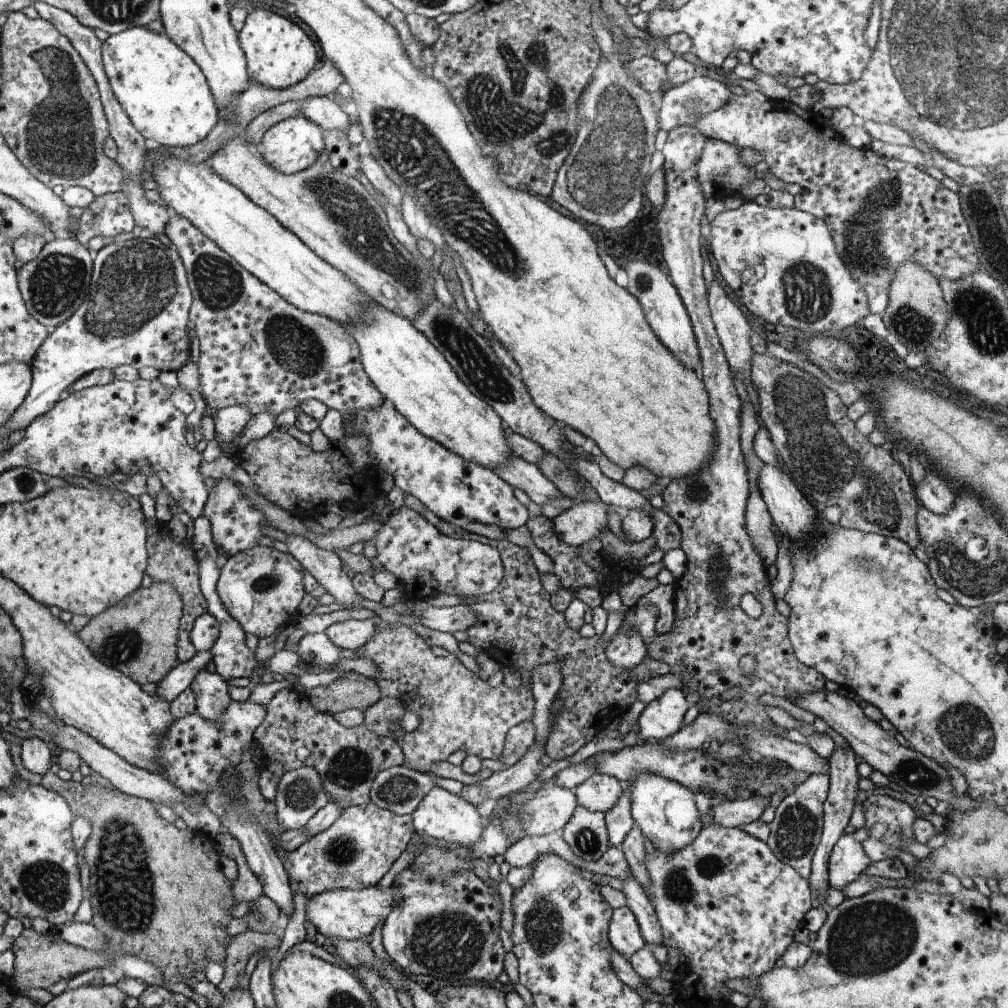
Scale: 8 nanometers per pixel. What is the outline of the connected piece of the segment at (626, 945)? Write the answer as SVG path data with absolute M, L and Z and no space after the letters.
M627 906L614 910L608 936L615 946L616 952L622 954L626 960L642 950L646 943L635 913Z

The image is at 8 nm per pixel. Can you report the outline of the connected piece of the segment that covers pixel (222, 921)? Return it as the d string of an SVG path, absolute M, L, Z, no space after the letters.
M49 771L42 777L42 784L62 794L77 817L84 816L92 822L92 833L84 846L84 858L90 868L88 892L93 908L91 923L105 934L112 946L120 946L126 955L152 963L161 971L166 983L187 983L194 979L196 972L204 971L210 962L222 966L226 964L227 944L230 942L227 930L230 920L234 918L232 908L238 902L233 893L235 881L228 880L222 870L218 870L216 852L212 860L196 858L196 834L188 828L178 829L164 820L149 800L128 795L120 789L110 790L94 779L86 785L73 779L63 781Z

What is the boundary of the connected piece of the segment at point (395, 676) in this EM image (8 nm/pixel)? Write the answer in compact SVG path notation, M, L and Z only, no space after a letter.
M408 625L377 627L371 639L355 651L359 658L371 660L377 665L378 674L375 680L378 682L382 696L400 699L406 711L414 711L420 716L420 724L417 729L411 732L406 731L397 738L403 749L404 766L411 769L426 774L431 773L432 764L451 760L452 754L460 749L465 752L466 756L474 755L480 760L500 759L511 728L533 719L535 696L530 687L522 684L512 689L504 681L499 686L490 686L488 678L480 678L478 674L462 665L462 662L452 653L446 657L438 657L433 654L427 641L412 631Z

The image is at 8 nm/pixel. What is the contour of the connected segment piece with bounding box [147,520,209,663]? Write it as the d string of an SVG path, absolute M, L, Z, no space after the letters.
M163 521L156 529L149 530L150 558L148 559L147 573L153 582L170 581L184 599L184 616L179 632L179 657L181 662L189 661L197 655L197 649L190 640L190 633L194 630L195 620L200 615L209 612L207 599L199 585L199 561L197 560L194 549L188 550L182 544L176 544L175 540L168 534Z

